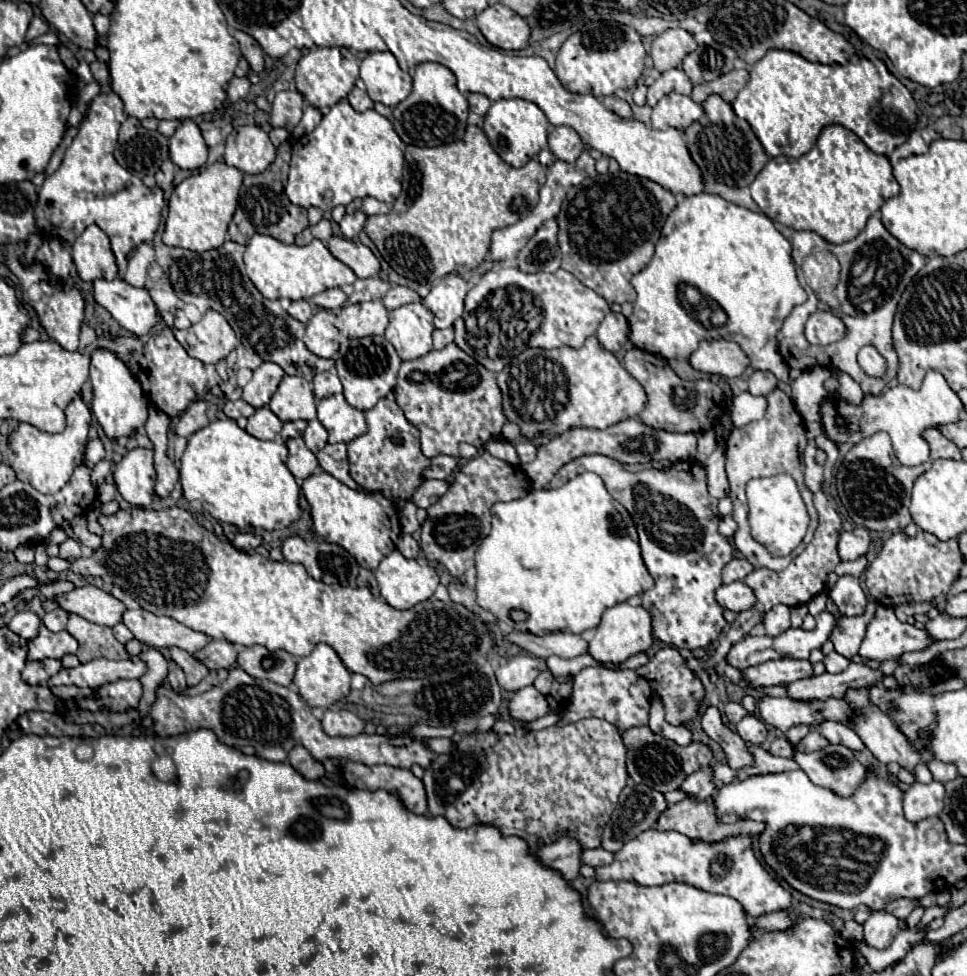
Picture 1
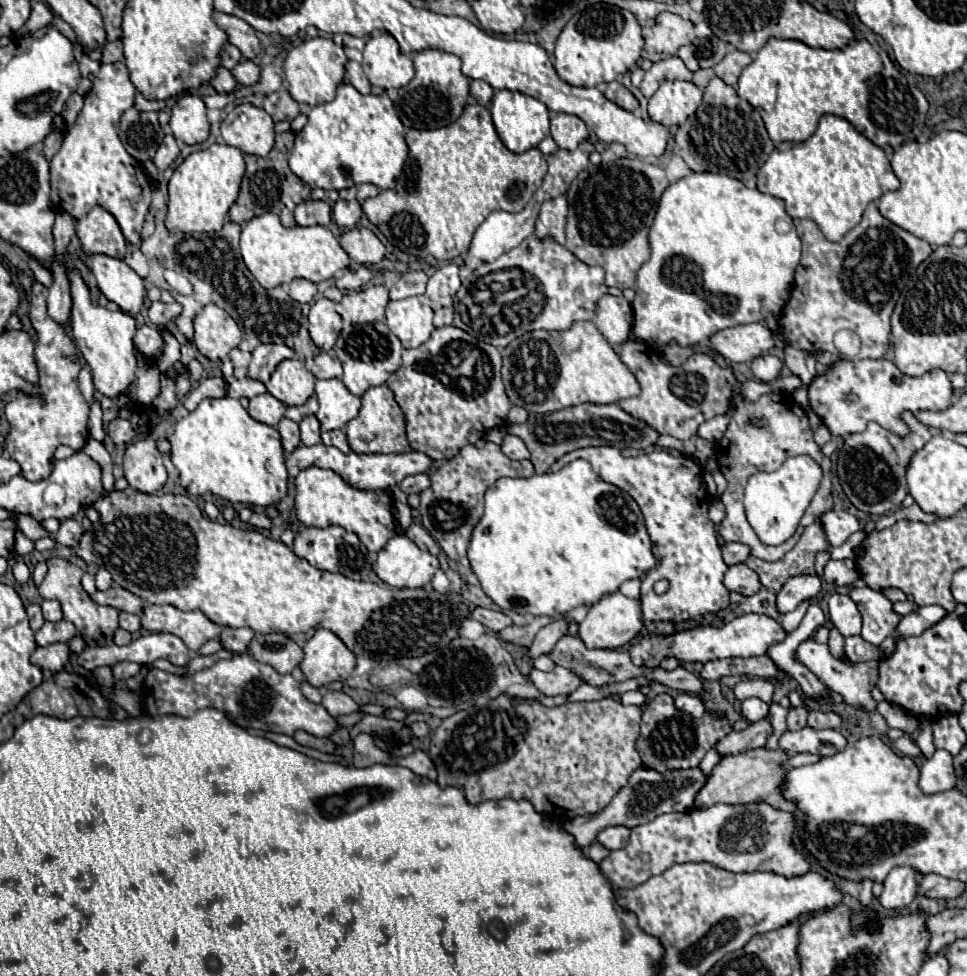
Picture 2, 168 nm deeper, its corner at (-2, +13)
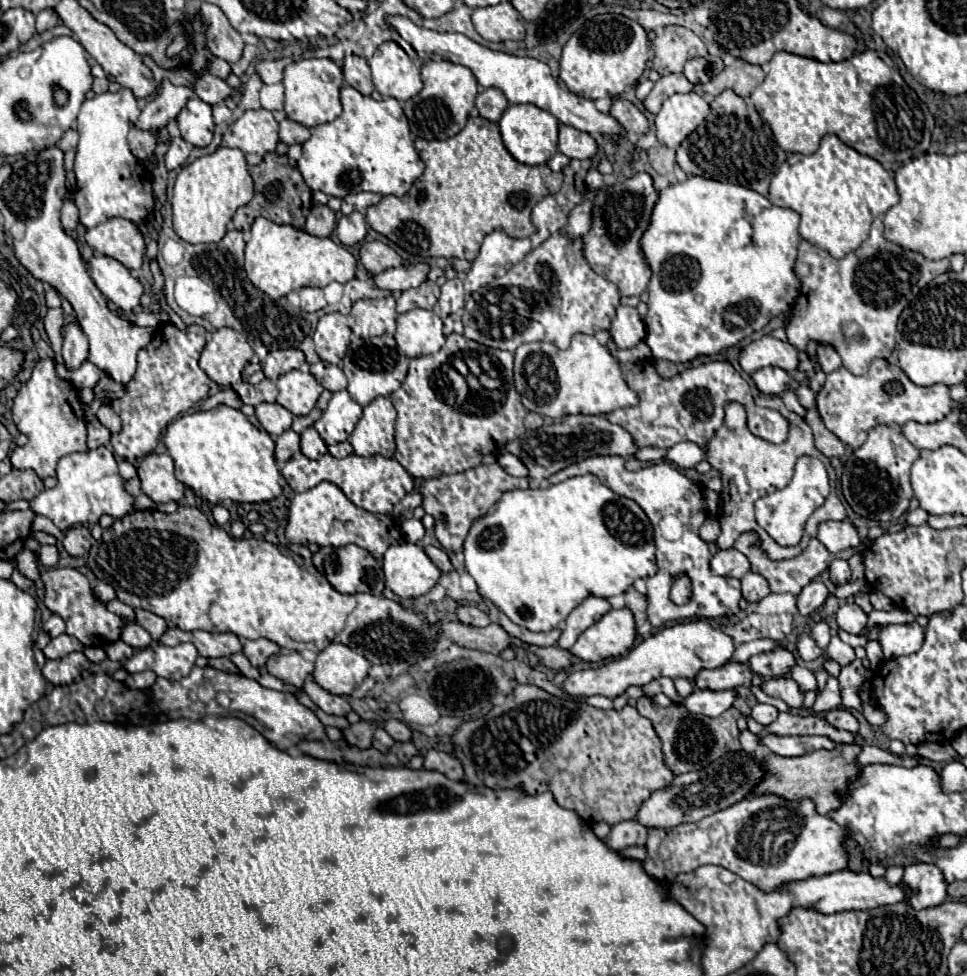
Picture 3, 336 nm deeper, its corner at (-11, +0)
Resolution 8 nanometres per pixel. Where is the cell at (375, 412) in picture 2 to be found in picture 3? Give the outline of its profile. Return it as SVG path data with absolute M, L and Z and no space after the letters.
M384 396L374 398L368 406L364 406L362 418L354 426L354 432L350 434L354 454L358 456L382 454L386 458L392 458L396 450L394 422L396 422L396 410L390 398Z

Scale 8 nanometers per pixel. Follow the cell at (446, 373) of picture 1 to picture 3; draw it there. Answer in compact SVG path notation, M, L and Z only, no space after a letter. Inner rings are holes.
M450 334L446 338L446 344L442 346L440 352L430 354L430 356L420 356L410 360L408 376L402 382L402 386L390 396L398 416L396 416L396 452L394 458L404 466L404 470L416 478L436 478L442 474L456 474L464 472L470 468L480 466L480 460L484 454L492 454L494 450L504 448L510 440L518 438L520 434L526 432L524 428L524 416L528 410L524 410L520 402L520 392L514 388L514 378L512 378L512 354L506 350L494 350L486 348L474 340L464 338L462 334ZM462 354L460 358L464 362L468 360L478 360L478 382L484 388L484 396L458 396L454 390L450 378L448 378L448 364L454 360L454 356Z

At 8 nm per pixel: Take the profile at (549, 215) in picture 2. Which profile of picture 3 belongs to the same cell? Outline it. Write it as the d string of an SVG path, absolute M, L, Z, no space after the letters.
M584 200L582 204L578 204L570 216L568 216L568 224L566 224L566 234L570 238L580 238L588 232L588 226L592 224L592 202Z

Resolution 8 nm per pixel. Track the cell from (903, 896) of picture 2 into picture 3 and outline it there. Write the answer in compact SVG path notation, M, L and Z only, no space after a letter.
M926 862L912 864L904 870L902 880L906 886L916 890L906 900L916 910L922 910L928 906L938 906L948 898L948 894L946 894L948 882L944 882L944 874L936 864L926 864Z

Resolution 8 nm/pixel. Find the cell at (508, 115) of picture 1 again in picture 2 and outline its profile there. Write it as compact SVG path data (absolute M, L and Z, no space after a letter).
M509 89L497 91L491 101L491 115L493 115L493 123L495 123L495 129L501 137L501 141L513 153L525 153L525 151L533 149L549 135L549 109L547 109L547 105L535 97L525 95L525 93L509 91Z

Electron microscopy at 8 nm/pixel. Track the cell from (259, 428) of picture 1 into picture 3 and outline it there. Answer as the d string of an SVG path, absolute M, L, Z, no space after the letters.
M262 402L260 406L256 406L256 418L270 436L278 436L290 428L294 414L288 412L278 402L272 402L272 404Z

